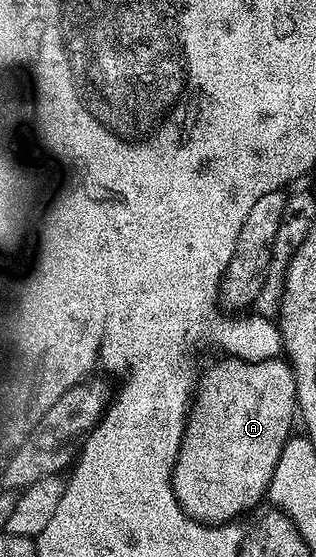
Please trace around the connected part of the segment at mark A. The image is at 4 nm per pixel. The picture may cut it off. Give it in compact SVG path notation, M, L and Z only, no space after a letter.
M223 359L208 373L208 382L199 386L198 392L192 402L192 412L188 418L188 426L184 431L184 442L180 448L180 457L176 460L175 471L172 473L172 490L182 507L182 511L190 519L194 519L200 525L209 527L214 525L227 525L235 522L242 513L248 513L261 500L267 498L268 488L274 475L274 467L278 467L278 459L284 450L284 444L288 442L293 432L292 420L297 420L298 406L296 404L296 380L292 374L293 366L284 359L270 361L237 361L235 359Z

